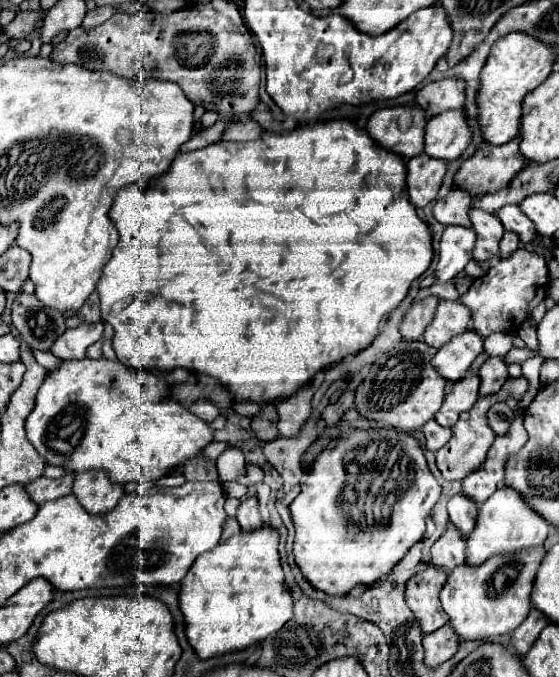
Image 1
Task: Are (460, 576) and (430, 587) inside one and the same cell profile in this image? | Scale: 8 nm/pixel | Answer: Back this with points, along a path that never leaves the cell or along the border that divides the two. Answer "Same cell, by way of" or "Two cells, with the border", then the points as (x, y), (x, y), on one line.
Two cells, with the border (448, 574), (447, 582), (445, 583), (445, 586), (441, 589), (440, 600), (442, 603), (442, 608), (445, 610), (445, 613), (449, 615), (449, 624)

